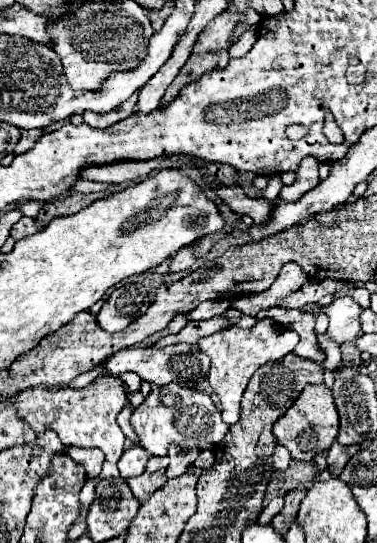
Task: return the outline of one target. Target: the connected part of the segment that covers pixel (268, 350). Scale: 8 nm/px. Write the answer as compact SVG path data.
M260 320L254 328L242 330L242 328L228 328L220 330L212 336L206 336L198 342L198 346L204 350L206 356L210 356L210 372L208 380L214 392L218 394L222 402L222 418L228 424L238 422L240 418L240 398L248 386L248 380L252 374L268 360L280 360L288 352L294 350L298 344L298 334L292 330L286 330L282 326L276 326L272 320Z

